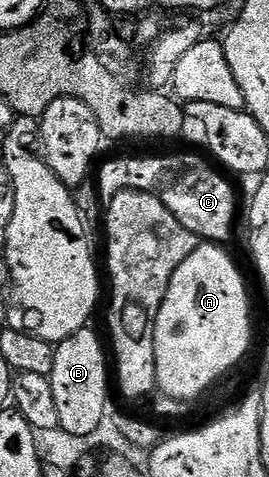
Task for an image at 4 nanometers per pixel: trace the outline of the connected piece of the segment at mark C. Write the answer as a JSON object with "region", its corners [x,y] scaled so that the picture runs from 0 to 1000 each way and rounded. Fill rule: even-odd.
{"region":[[[628,323],[617,331],[435,331],[424,340],[383,340],[353,365],[379,417],[424,415],[446,398],[528,398],[606,419],[636,436],[636,453],[695,486],[725,486],[732,501],[777,512],[851,512],[862,503],[866,472],[881,465],[881,407],[833,373],[840,367],[818,354],[788,356],[740,325]]]}

